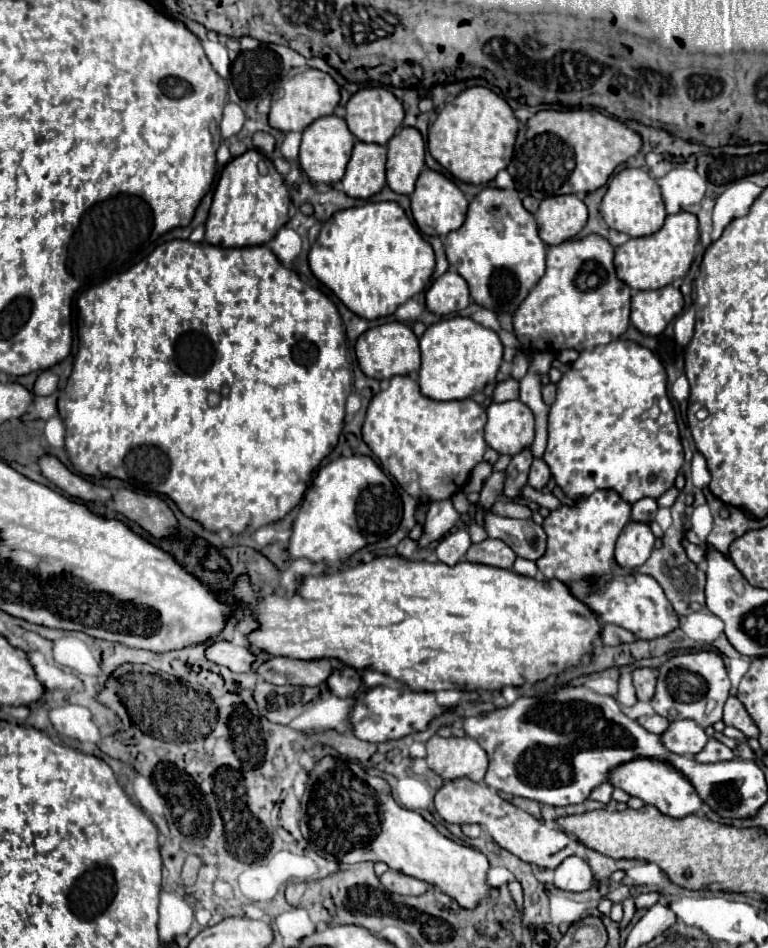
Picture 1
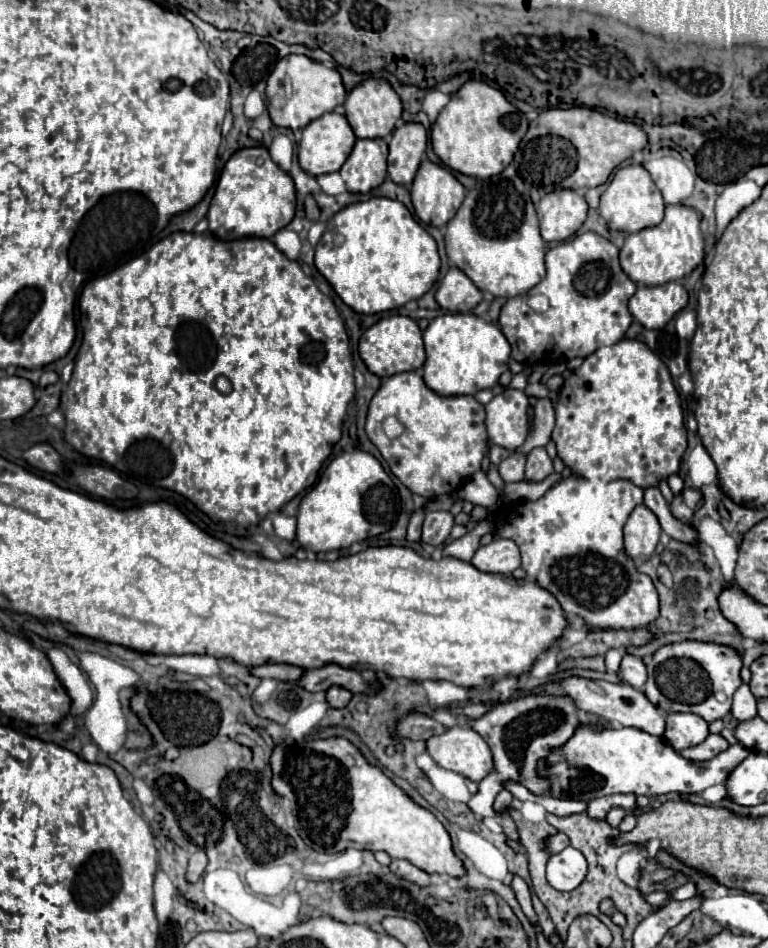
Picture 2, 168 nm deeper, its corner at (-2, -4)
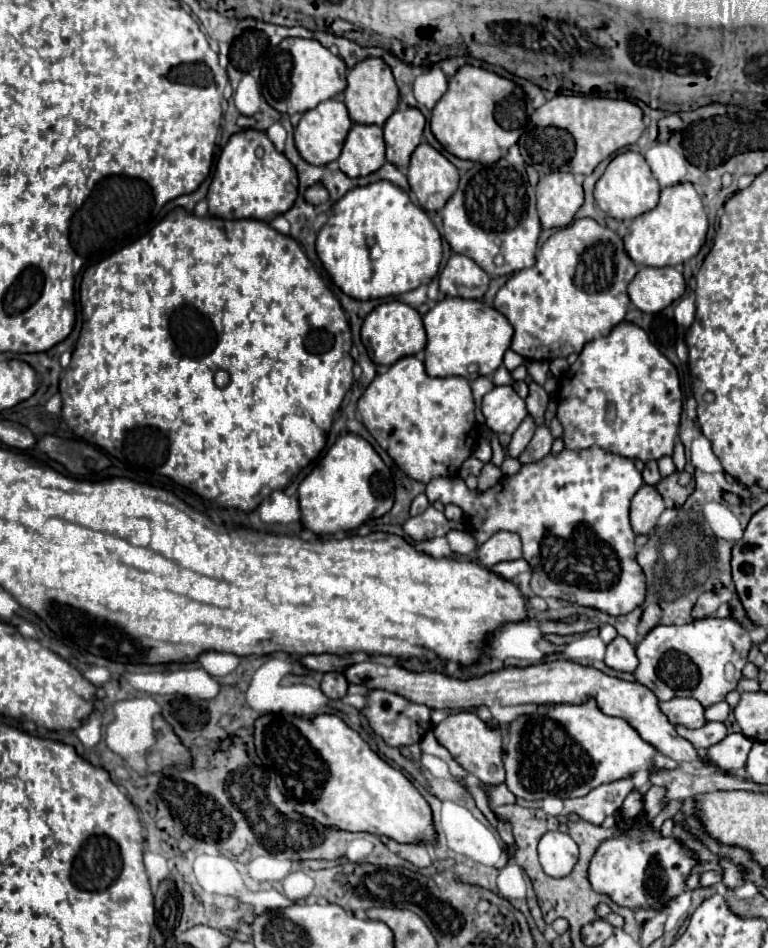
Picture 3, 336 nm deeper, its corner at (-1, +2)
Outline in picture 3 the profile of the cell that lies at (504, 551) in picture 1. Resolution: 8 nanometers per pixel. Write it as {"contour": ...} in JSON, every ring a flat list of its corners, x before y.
{"contour":[[500,531,492,535,484,545,480,545,476,555,478,555,478,561,486,567,492,567,500,561,516,561,522,557,520,535,510,531]]}

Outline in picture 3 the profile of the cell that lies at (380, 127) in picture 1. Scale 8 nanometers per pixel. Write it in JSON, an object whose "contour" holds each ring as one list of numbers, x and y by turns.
{"contour":[[368,57,360,63,356,63,348,71,348,87,344,91,346,107,350,113,350,119,354,123,362,125,384,125,384,121,398,109,400,97,398,97,398,87,392,77,392,69,388,63,380,57]]}

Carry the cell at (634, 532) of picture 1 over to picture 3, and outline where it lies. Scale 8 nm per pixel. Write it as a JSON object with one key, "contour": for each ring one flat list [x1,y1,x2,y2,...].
{"contour":[[644,483,634,495,630,507,630,523,634,533,646,535,650,529,654,529,662,511,664,511,662,495,656,491,656,487]]}

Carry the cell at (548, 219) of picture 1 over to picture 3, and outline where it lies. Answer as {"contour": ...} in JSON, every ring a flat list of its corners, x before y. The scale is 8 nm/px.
{"contour":[[548,173,538,181,538,215,544,229,560,229,572,223,584,201,582,185,572,173]]}

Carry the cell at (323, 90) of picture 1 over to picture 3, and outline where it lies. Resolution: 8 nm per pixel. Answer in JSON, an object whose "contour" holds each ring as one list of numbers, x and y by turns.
{"contour":[[288,37,280,45,268,49,264,63,262,63,262,95,270,107,280,113,306,113,314,109,318,103,332,99,336,93,346,89,346,65,340,55,330,53,320,41,316,39,302,39,302,37]]}

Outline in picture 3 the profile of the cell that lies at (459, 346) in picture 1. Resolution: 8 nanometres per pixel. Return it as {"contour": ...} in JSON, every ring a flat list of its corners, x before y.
{"contour":[[444,297,426,315,424,327,428,335,426,345,426,373,430,377,458,375,474,381,482,375,492,375,500,365,512,341,512,325,494,307,460,297]]}

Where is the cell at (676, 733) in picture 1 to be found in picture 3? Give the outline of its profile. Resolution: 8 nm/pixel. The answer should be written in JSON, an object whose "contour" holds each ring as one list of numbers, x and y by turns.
{"contour":[[674,697,672,701,662,701,660,711,670,719,672,725,680,723,684,727,696,729,706,723,704,707,700,701,692,701,692,697]]}

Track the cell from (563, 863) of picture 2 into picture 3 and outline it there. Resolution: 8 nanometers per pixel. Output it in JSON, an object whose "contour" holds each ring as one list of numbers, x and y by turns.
{"contour":[[548,831,538,843,538,859,546,875,566,877,578,861,578,845,568,833]]}

